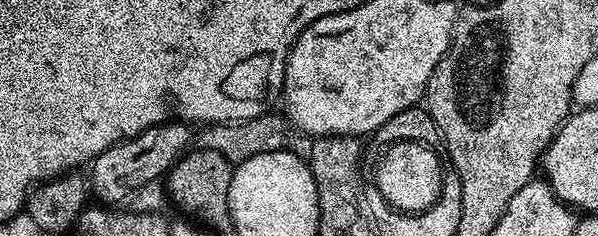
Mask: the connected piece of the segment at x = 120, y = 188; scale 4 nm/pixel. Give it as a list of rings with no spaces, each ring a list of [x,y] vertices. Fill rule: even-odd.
[[[179,120],[165,121],[163,125],[157,125],[140,135],[108,147],[108,151],[95,157],[89,166],[91,169],[90,173],[88,172],[88,185],[93,196],[95,193],[102,200],[99,202],[118,207],[128,194],[136,191],[143,183],[165,178],[175,161],[187,152],[190,145],[190,129],[189,124]]]

